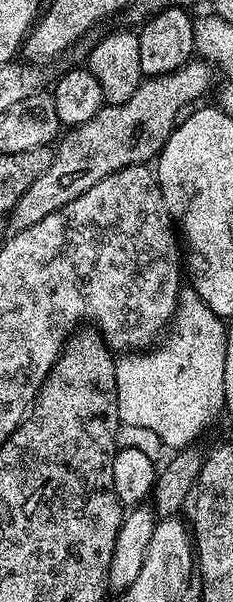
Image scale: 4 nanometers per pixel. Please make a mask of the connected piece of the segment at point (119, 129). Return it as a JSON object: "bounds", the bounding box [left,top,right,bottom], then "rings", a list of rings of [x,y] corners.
{"bounds":[26,59,214,224],"rings":[[[191,59],[178,70],[170,74],[160,74],[143,78],[136,92],[120,105],[105,104],[97,111],[96,116],[86,121],[84,125],[71,128],[63,134],[55,148],[52,164],[44,171],[43,176],[38,177],[26,194],[28,201],[29,224],[42,221],[56,209],[63,208],[69,201],[74,201],[80,194],[87,192],[96,182],[104,177],[118,172],[122,168],[139,166],[151,162],[162,150],[166,139],[174,130],[178,116],[176,115],[188,104],[204,96],[214,81],[213,64],[203,59]]]}

